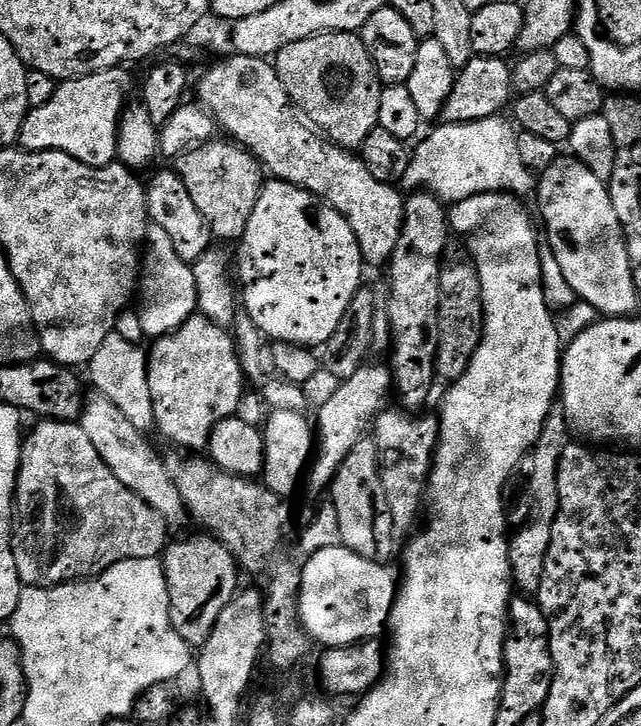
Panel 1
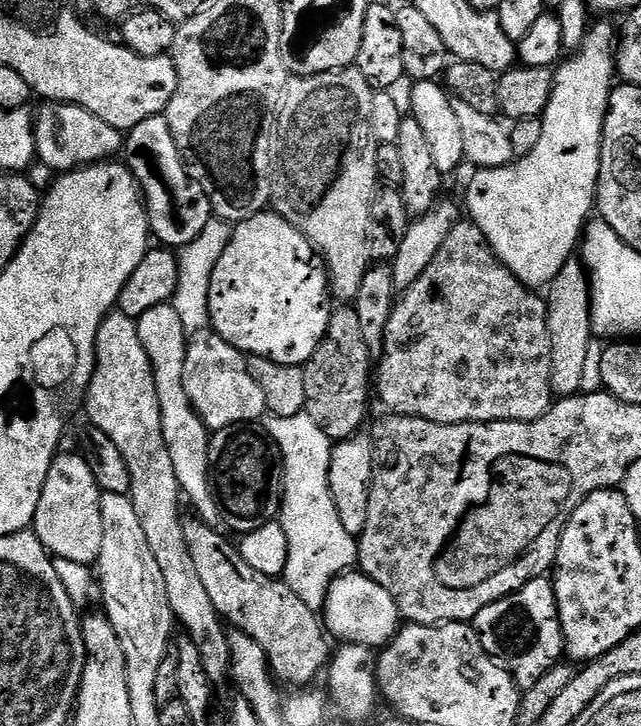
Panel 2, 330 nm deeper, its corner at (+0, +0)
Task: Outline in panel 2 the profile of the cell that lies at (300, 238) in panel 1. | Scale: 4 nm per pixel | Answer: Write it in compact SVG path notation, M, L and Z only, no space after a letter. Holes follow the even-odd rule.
M265 210L256 216L246 218L233 227L230 246L226 246L222 258L218 258L218 266L214 266L214 274L210 278L210 318L212 319L210 328L217 336L221 336L223 340L230 342L230 346L234 346L239 352L248 356L261 356L270 362L278 362L286 366L303 366L312 357L314 350L318 350L318 346L326 334L326 326L333 313L333 309L328 308L328 304L330 305L328 269L324 267L321 257L313 248L312 243L297 228L290 226L290 222L286 222L286 218L282 218L277 212Z

